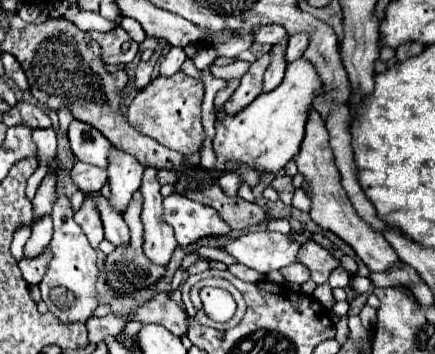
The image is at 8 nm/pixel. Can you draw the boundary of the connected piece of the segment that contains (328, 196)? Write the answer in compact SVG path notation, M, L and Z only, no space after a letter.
M310 110L310 118L308 118L308 124L306 124L306 136L304 136L302 148L300 148L298 156L296 156L298 172L302 172L304 178L306 178L304 190L308 192L308 196L312 200L310 218L318 226L322 226L324 230L334 232L346 244L350 244L354 248L356 256L368 266L370 272L390 270L392 266L396 266L400 262L400 258L396 256L396 252L392 250L392 246L386 242L386 238L380 232L370 230L368 224L364 224L364 220L360 220L360 216L356 214L356 210L352 208L352 202L348 200L348 194L344 192L344 188L340 184L340 172L336 168L334 152L332 152L328 140L330 140L330 136L328 136L328 130L324 126L324 120L320 118L318 112Z

